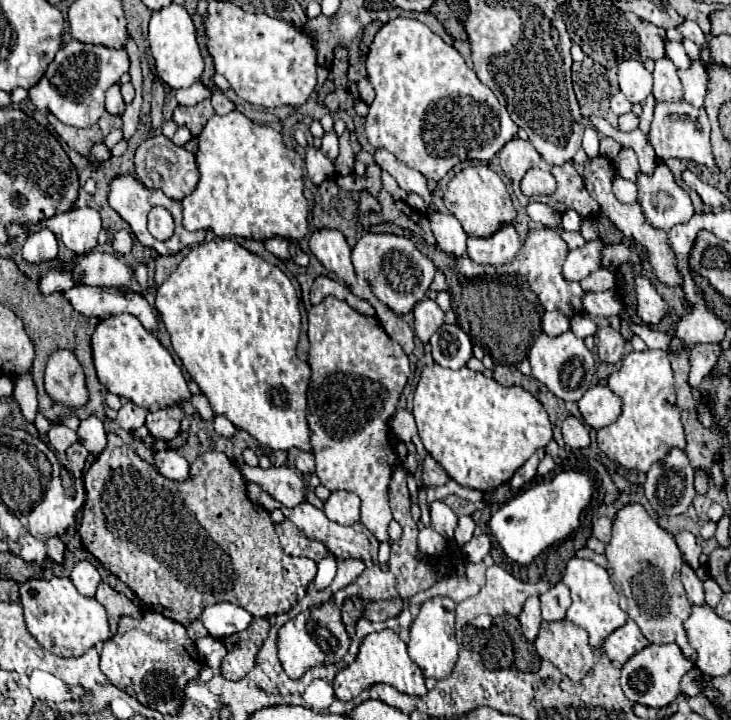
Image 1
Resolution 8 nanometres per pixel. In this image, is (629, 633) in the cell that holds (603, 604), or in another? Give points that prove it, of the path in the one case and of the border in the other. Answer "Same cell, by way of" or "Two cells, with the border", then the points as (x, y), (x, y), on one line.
Two cells, with the border (600, 650), (604, 640), (614, 630), (624, 626), (629, 619)

